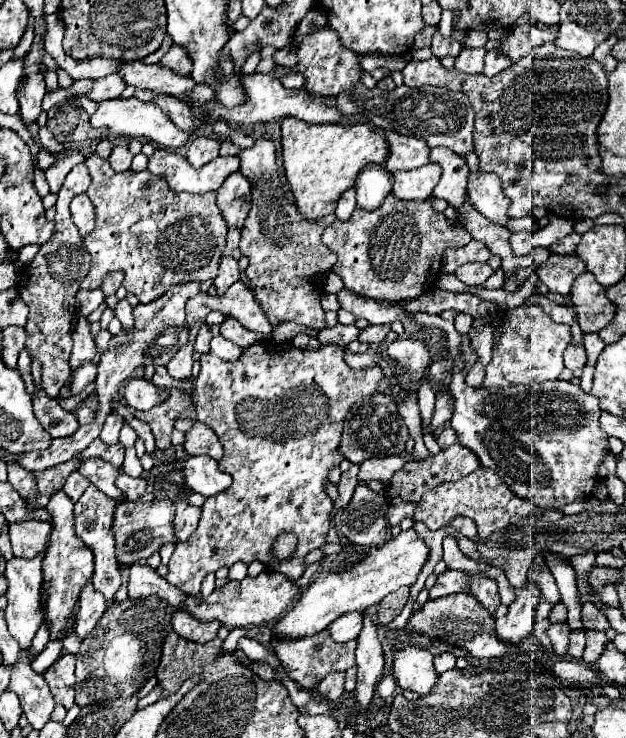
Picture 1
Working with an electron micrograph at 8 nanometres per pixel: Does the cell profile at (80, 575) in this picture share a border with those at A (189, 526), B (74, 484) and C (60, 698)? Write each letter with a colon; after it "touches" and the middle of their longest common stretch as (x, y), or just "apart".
A: apart
B: touches (67, 496)
C: touches (67, 653)

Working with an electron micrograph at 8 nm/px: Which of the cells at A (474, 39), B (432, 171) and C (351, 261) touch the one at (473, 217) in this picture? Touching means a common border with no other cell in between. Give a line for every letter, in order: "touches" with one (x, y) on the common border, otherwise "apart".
A: apart
B: apart
C: touches (467, 231)

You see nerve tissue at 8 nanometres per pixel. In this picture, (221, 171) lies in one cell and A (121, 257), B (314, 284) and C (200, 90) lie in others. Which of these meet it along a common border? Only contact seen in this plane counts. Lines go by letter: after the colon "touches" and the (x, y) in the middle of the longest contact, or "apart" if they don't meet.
A: touches (177, 191)
B: touches (240, 162)
C: apart

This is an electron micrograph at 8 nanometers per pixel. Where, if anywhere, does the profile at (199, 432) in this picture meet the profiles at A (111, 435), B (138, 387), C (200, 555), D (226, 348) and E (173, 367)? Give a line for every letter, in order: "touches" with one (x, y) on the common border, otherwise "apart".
A: apart
B: apart
C: touches (215, 435)
D: apart
E: apart

